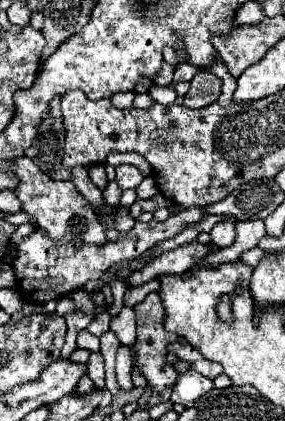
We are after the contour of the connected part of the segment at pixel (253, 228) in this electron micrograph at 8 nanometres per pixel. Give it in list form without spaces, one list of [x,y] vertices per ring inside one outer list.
[[[259,219],[259,221],[239,221],[237,225],[237,239],[231,247],[225,247],[225,249],[219,249],[215,251],[213,255],[209,255],[209,259],[201,261],[199,265],[217,265],[217,263],[223,263],[223,261],[235,261],[237,257],[241,257],[243,251],[247,249],[253,249],[261,237],[265,237],[265,223]]]

